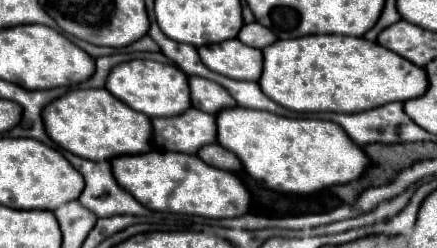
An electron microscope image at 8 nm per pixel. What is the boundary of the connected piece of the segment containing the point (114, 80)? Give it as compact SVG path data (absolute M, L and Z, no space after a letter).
M131 60L131 62L123 62L123 64L115 66L107 78L105 88L115 98L125 102L133 110L143 112L149 118L171 118L171 116L179 116L191 108L187 76L175 66L159 64L153 60Z

